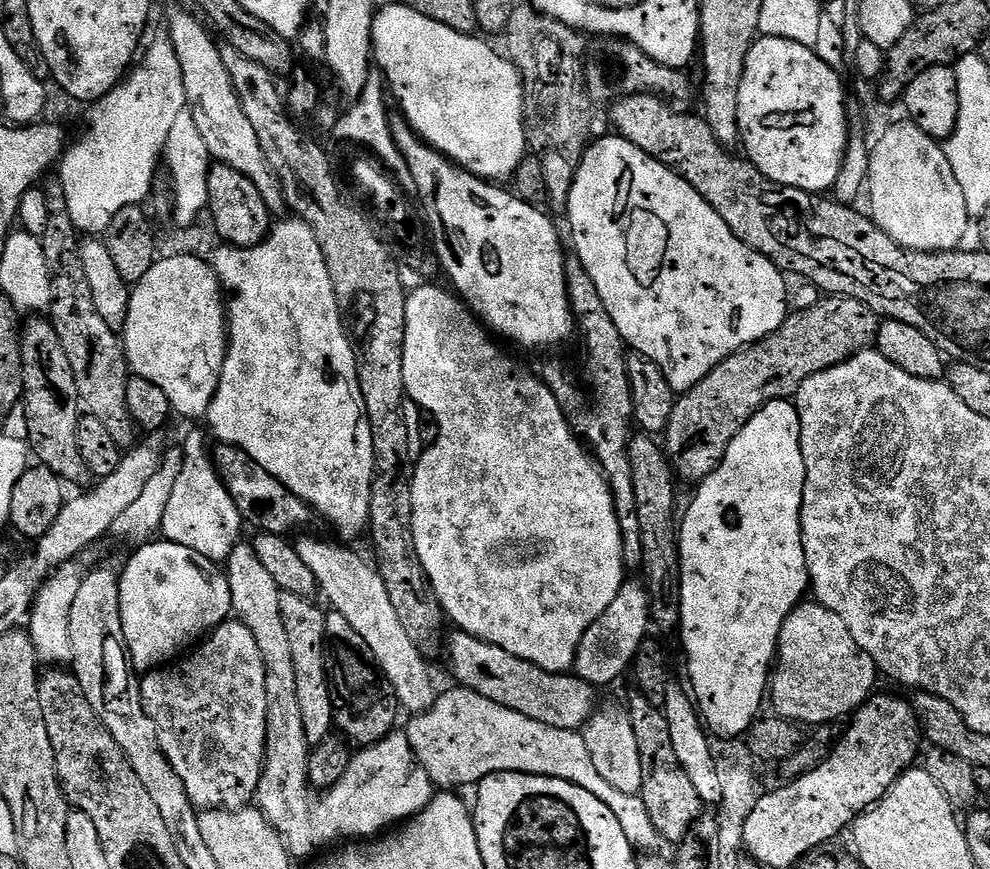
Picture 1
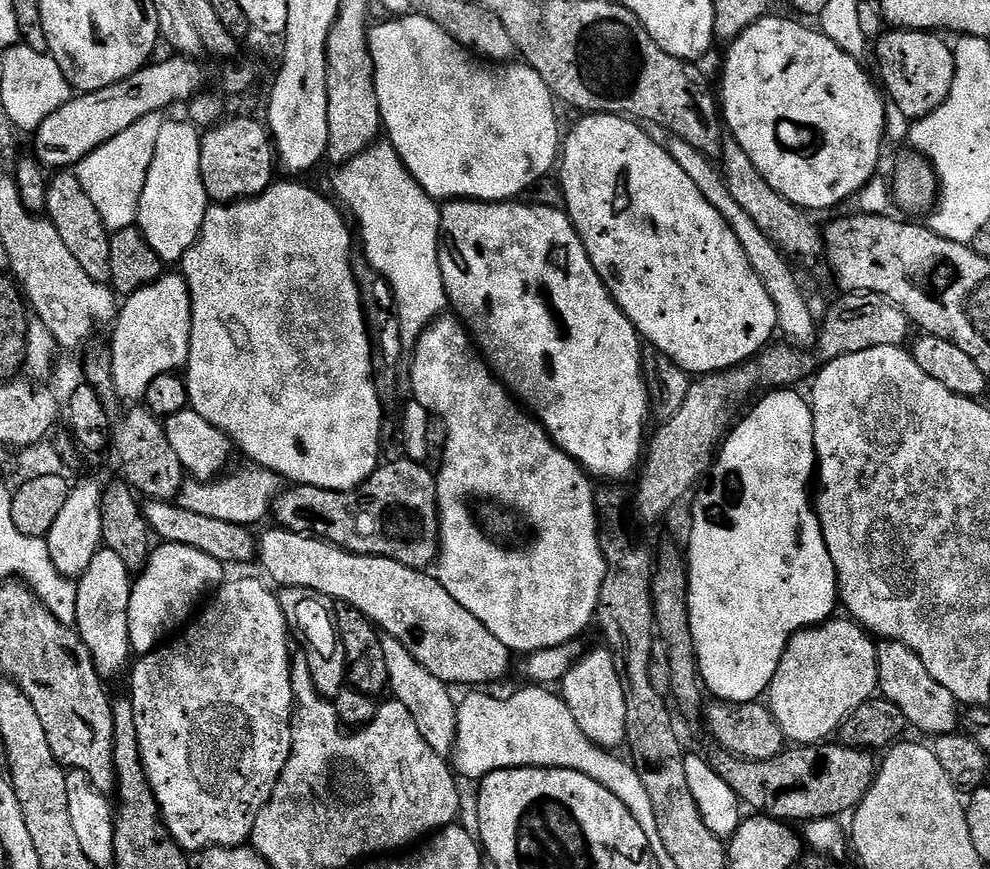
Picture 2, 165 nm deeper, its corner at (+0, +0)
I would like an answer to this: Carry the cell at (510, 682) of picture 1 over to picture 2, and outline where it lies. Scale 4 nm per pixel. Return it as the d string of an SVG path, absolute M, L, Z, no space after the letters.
M272 526L269 532L259 533L258 536L258 564L264 567L263 575L273 585L285 584L289 590L305 588L311 592L321 592L323 596L329 596L333 602L343 602L354 606L368 620L376 625L384 636L393 636L434 678L438 678L444 684L472 684L468 686L488 686L495 680L500 680L508 672L508 659L510 653L470 610L466 610L454 598L450 598L448 591L442 587L435 575L427 571L402 566L390 558L378 558L377 556L359 556L353 552L347 552L328 543L327 540L317 540L315 536L309 536L303 532L289 532L287 528Z

